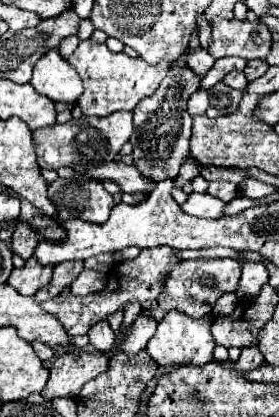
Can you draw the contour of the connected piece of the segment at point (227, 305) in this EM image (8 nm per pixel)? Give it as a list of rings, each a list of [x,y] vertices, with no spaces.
[[[224,293],[218,301],[216,301],[216,305],[214,305],[214,309],[212,309],[212,315],[214,317],[224,317],[224,315],[230,315],[232,311],[234,311],[234,307],[236,307],[236,293]]]

